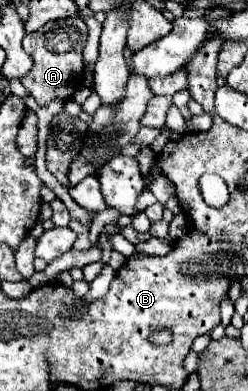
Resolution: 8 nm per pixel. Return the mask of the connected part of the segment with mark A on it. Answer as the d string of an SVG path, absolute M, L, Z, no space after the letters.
M80 17L56 19L46 23L42 29L28 33L22 41L24 51L32 57L32 69L20 79L26 91L36 99L38 105L48 105L50 101L66 101L72 97L74 87L78 85L80 73L84 69L82 49L88 39L86 23Z

